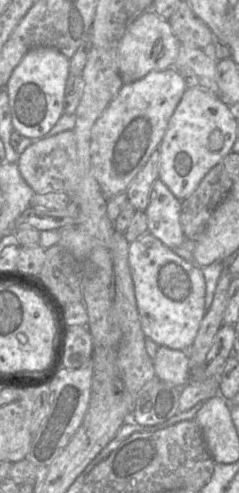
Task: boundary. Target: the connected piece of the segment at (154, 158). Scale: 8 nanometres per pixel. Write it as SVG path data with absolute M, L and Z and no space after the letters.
M155 150L125 191L136 211L145 211L149 204L152 186L159 178L159 161L160 152Z

